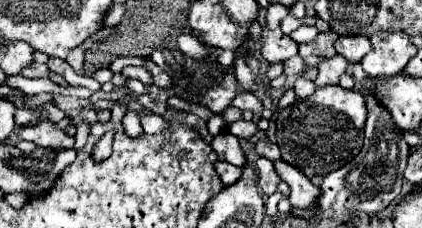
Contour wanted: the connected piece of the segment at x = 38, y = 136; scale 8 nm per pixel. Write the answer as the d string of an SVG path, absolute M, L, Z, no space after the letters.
M40 120L34 126L22 126L18 128L16 136L20 140L30 140L42 148L74 148L74 138L56 128L56 124L50 120Z

